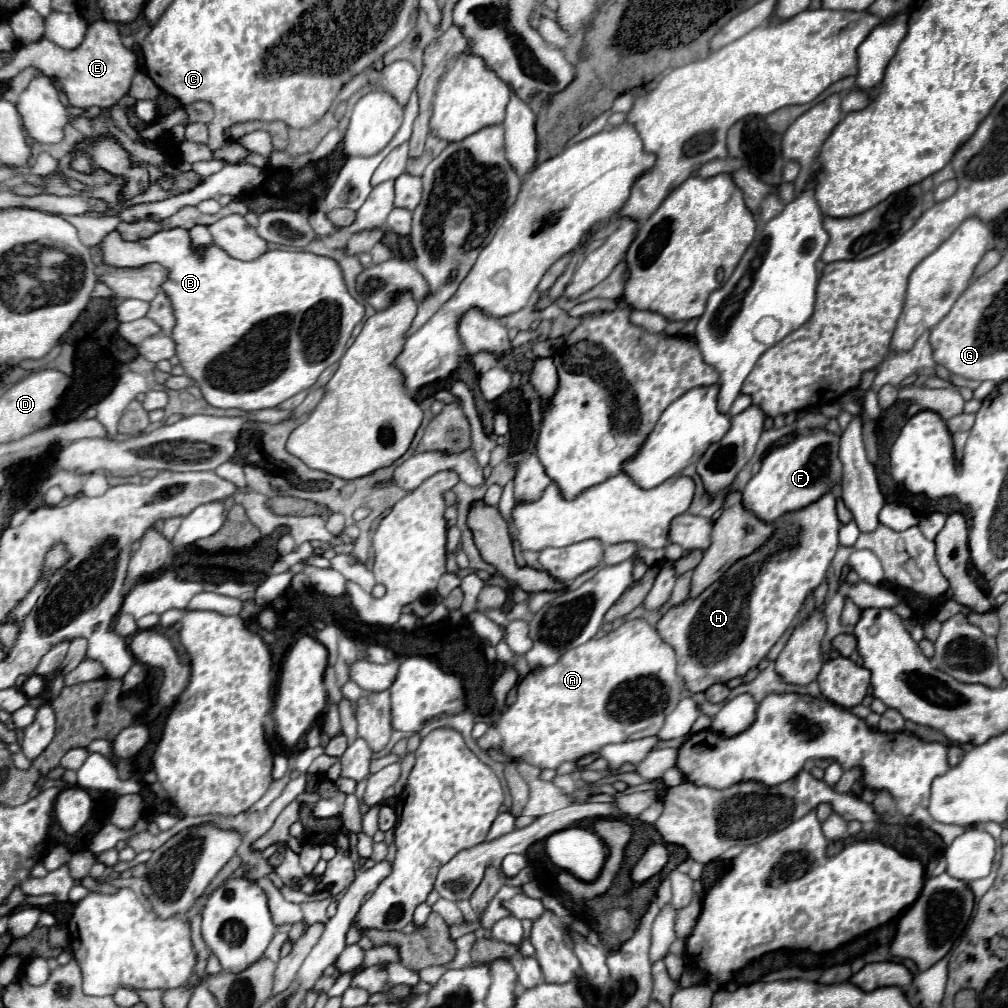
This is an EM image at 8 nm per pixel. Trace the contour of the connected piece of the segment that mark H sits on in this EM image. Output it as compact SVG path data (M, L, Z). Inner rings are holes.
M828 492L818 502L784 514L774 522L774 536L760 546L754 554L738 560L718 582L708 586L700 596L688 598L678 606L672 606L656 624L658 634L664 642L674 646L678 654L678 674L690 692L706 692L712 684L726 684L732 678L744 676L750 668L770 652L770 648L782 638L790 628L794 618L804 606L804 600L816 590L820 580L824 580L826 570L838 550L838 530L840 520L836 516L836 500Z

